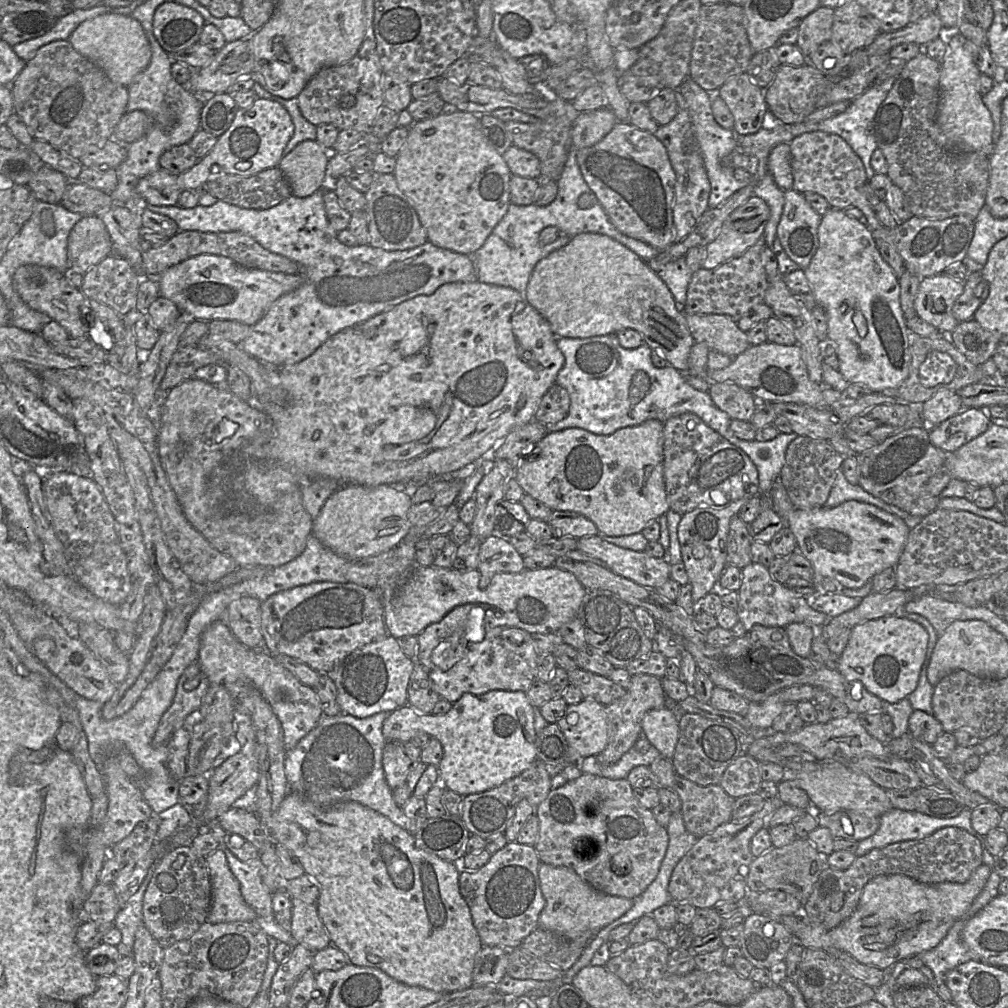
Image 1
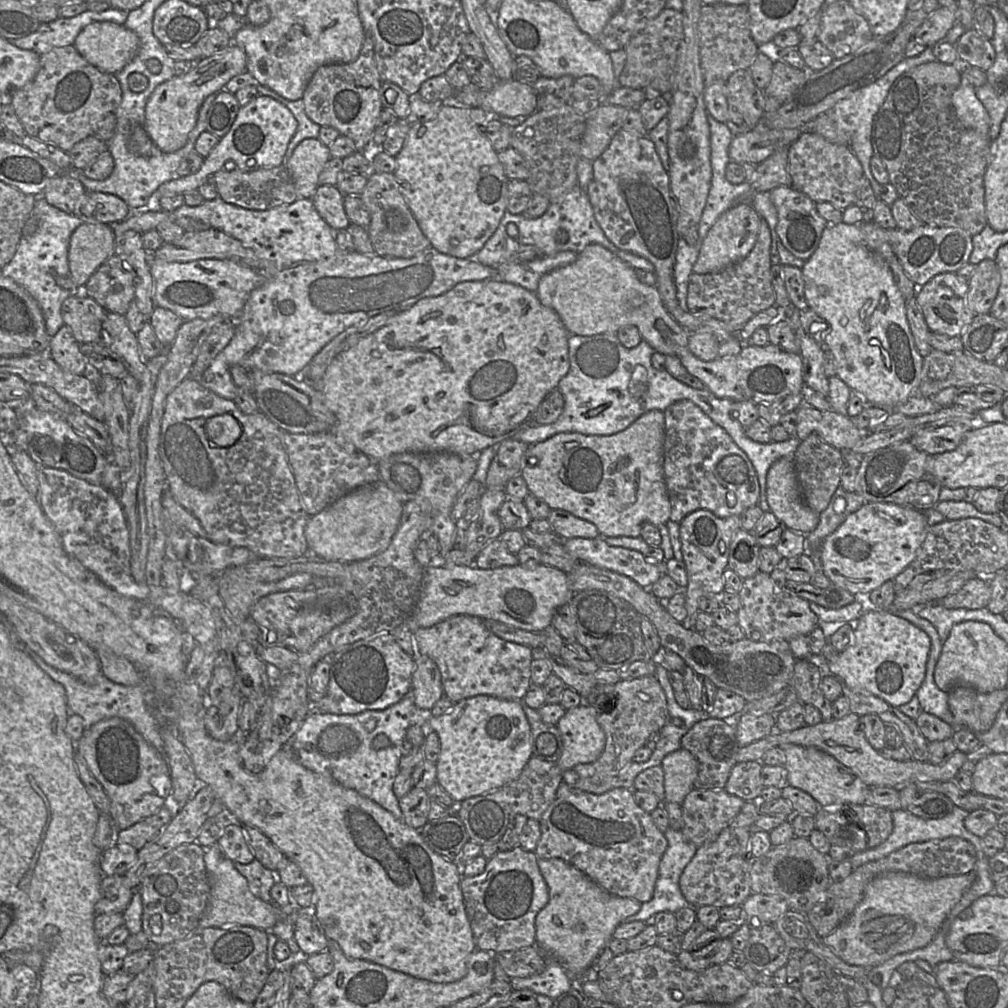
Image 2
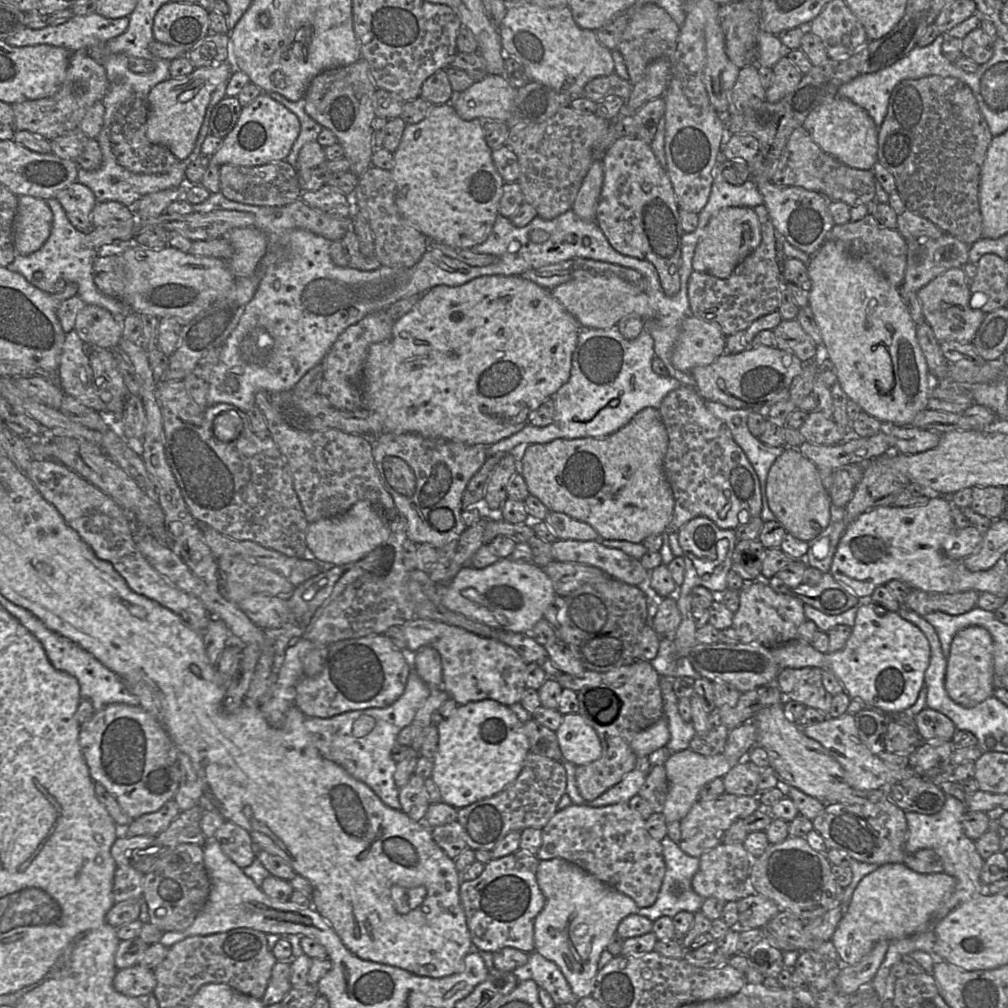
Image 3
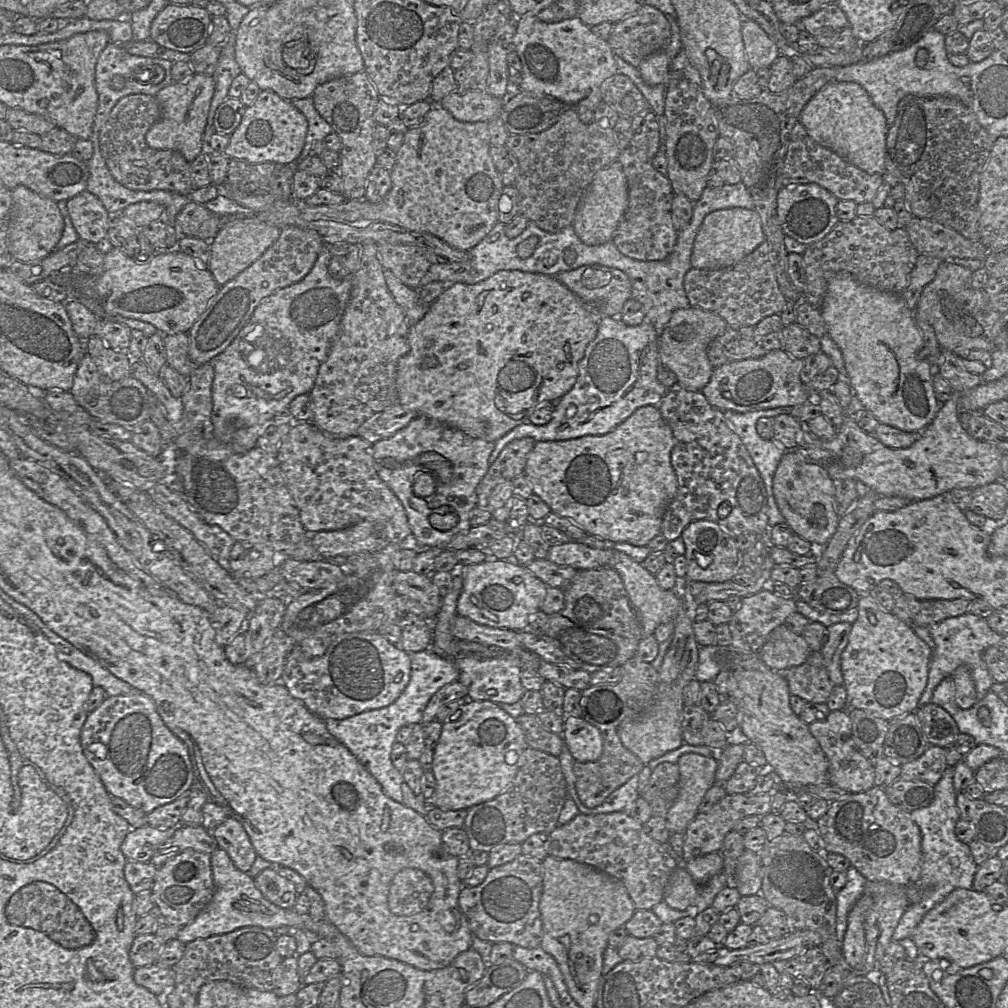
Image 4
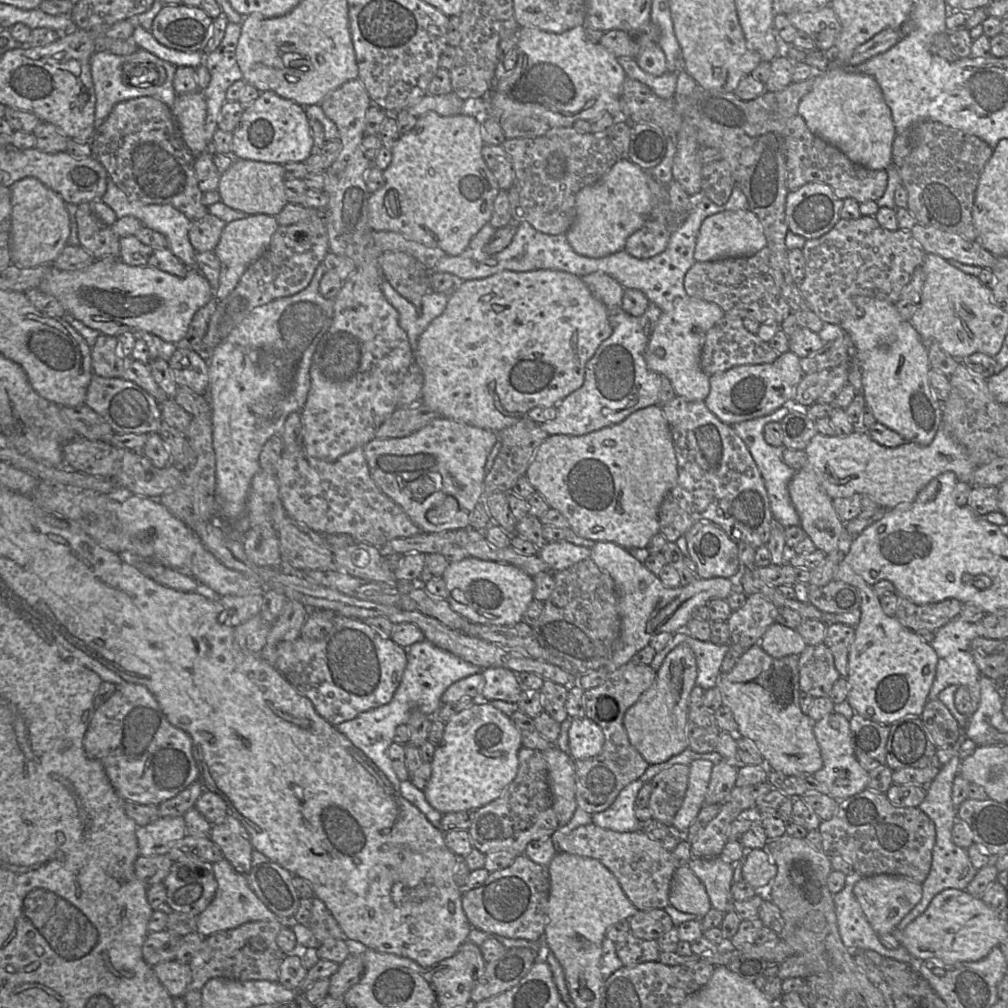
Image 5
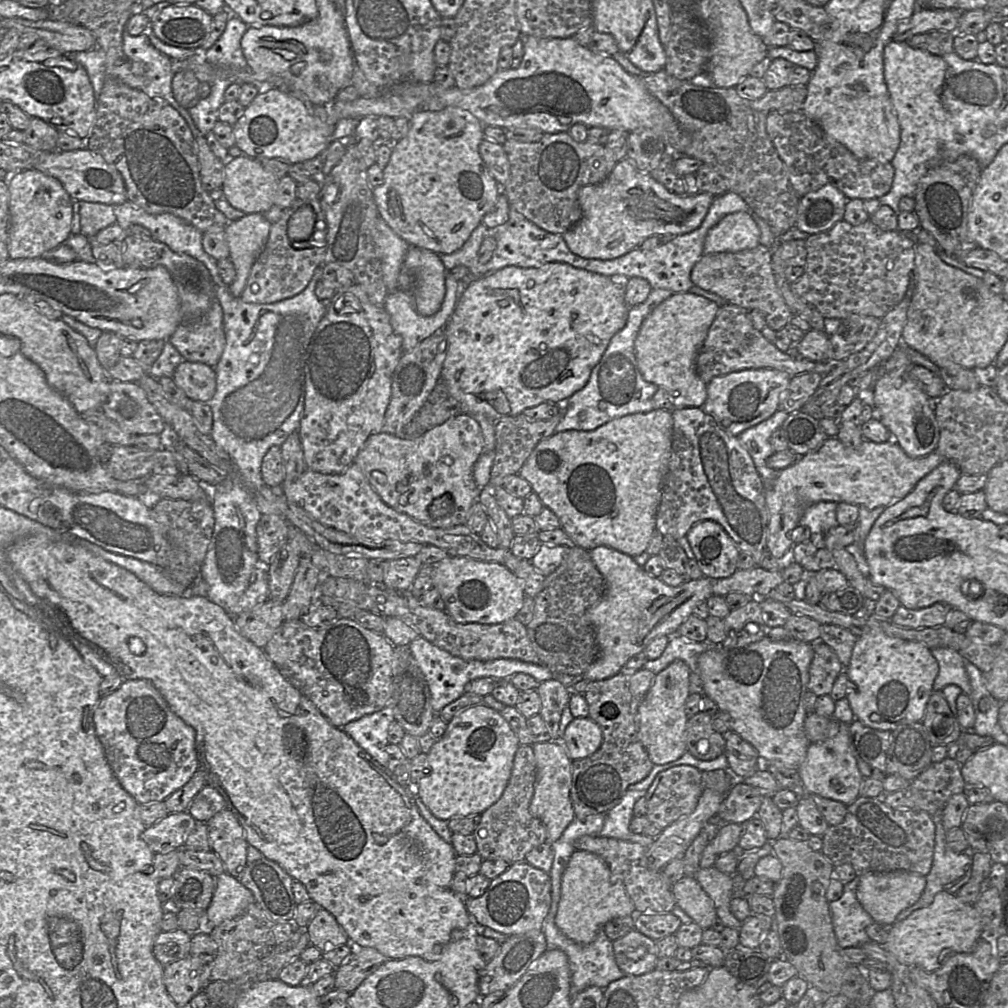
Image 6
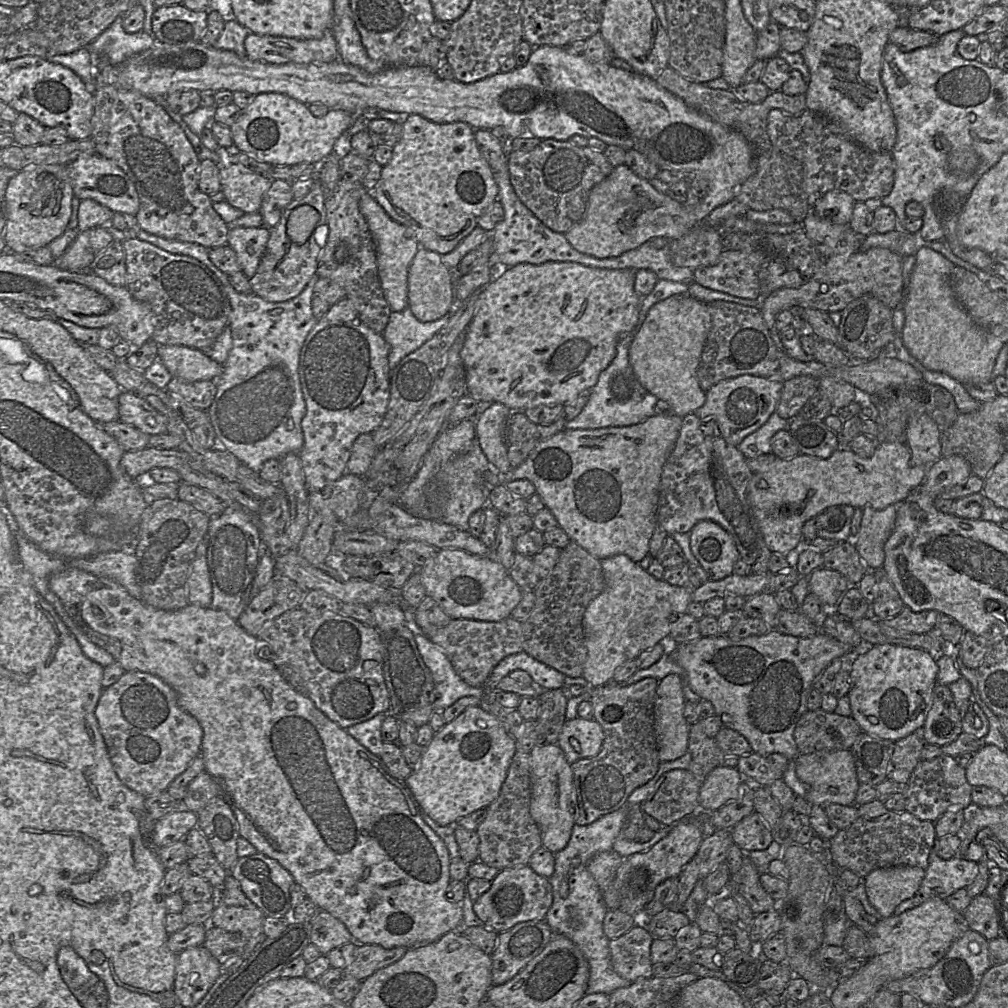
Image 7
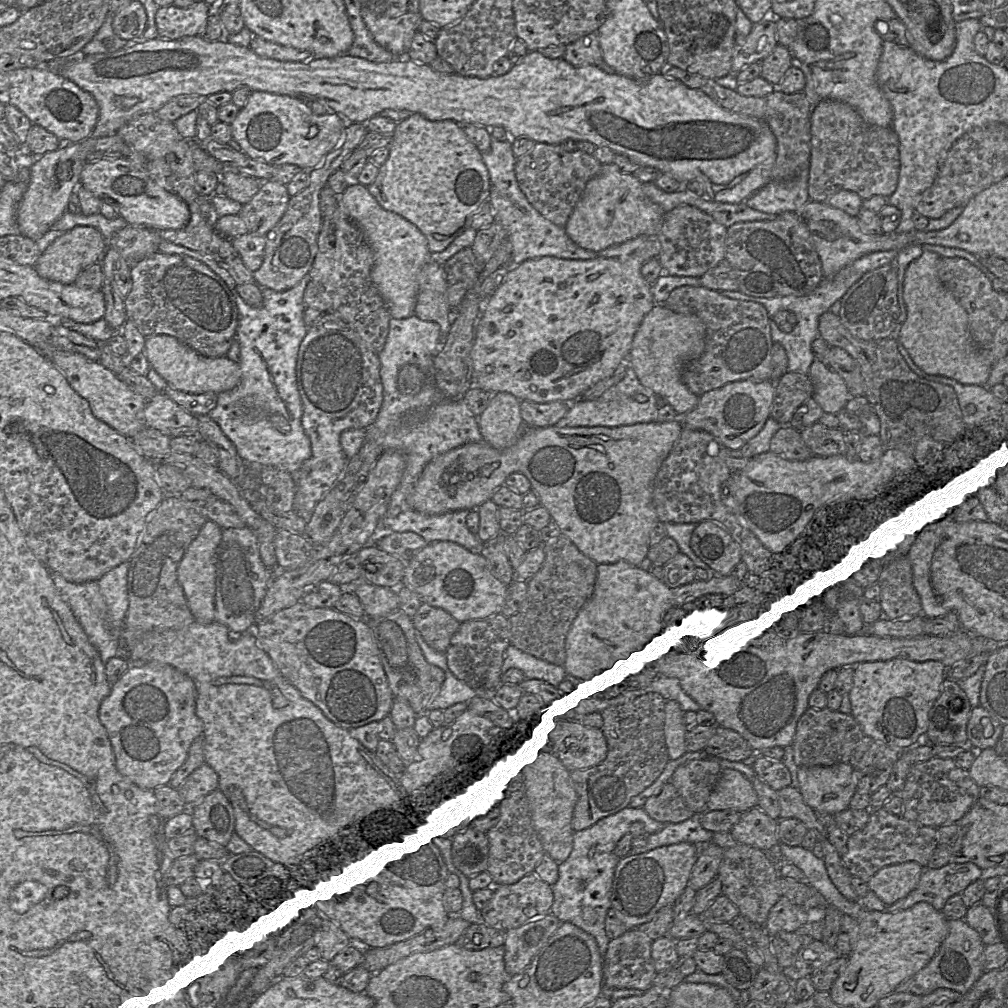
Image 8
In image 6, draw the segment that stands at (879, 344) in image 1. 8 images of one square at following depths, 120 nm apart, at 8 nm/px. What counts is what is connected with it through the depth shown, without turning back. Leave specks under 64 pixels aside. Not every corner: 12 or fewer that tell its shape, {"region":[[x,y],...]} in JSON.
{"region":[[897,347],[873,388],[878,420],[911,458],[938,446],[934,400]]}

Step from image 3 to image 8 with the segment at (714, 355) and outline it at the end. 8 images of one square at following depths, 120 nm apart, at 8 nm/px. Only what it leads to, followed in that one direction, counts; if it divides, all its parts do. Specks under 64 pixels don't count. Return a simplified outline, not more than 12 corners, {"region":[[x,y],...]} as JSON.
{"region":[[656,304],[628,355],[639,382],[678,418],[699,396],[682,380],[702,355],[695,314]]}

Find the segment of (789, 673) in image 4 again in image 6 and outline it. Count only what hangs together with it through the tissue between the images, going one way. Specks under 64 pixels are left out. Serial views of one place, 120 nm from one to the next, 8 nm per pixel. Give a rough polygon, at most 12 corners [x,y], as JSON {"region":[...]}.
{"region":[[811,644],[808,691],[829,695],[844,667],[830,646]]}

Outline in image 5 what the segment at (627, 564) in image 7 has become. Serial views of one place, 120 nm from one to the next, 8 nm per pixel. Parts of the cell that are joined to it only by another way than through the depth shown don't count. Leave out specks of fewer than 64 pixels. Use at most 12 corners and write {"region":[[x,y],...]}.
{"region":[[613,542],[590,558],[613,579],[621,619],[615,671],[692,611],[740,591],[734,579],[696,577],[667,588]]}

